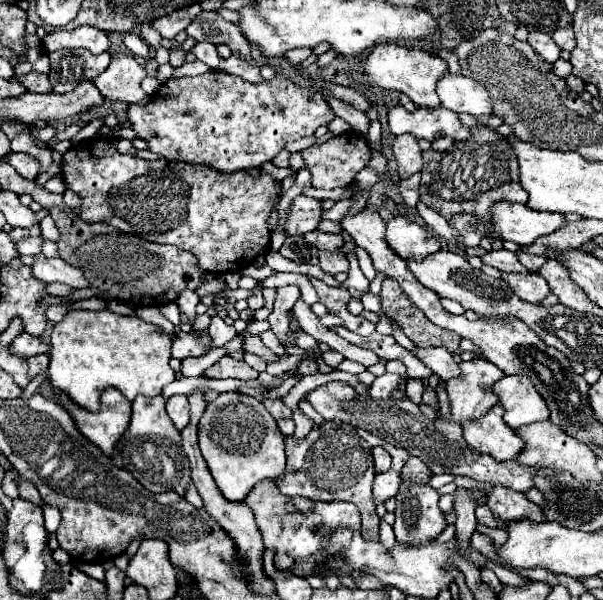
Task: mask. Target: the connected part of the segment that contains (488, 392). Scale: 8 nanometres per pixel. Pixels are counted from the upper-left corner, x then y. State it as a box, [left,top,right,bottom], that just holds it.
[446,359,504,423]

